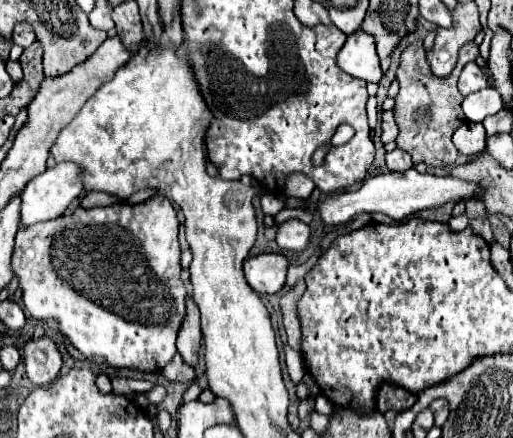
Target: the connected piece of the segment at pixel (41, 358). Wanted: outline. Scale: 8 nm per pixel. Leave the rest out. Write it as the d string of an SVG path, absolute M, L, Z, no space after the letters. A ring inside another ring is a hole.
M41 337L37 341L29 339L23 347L25 353L25 371L27 377L37 385L49 385L61 369L61 353L55 345L55 341L51 341L49 337Z

